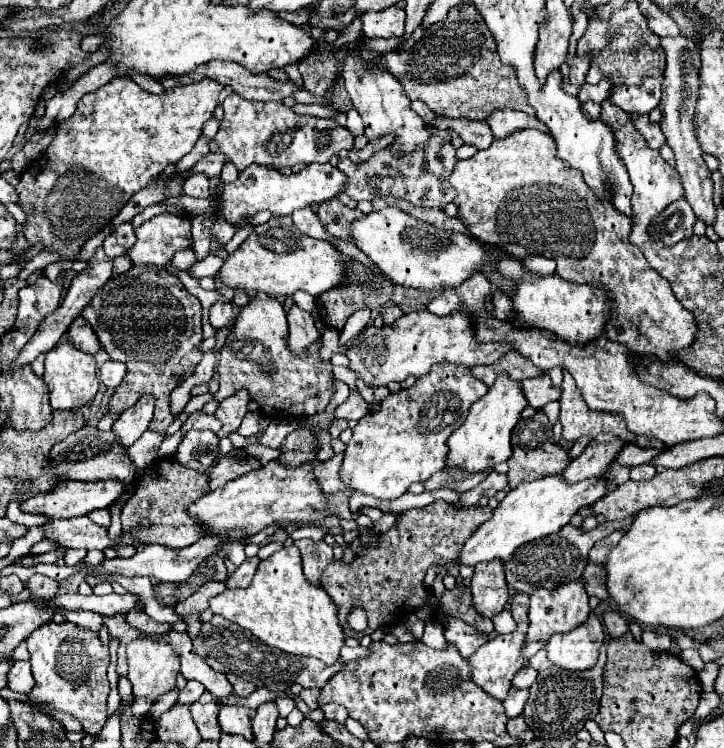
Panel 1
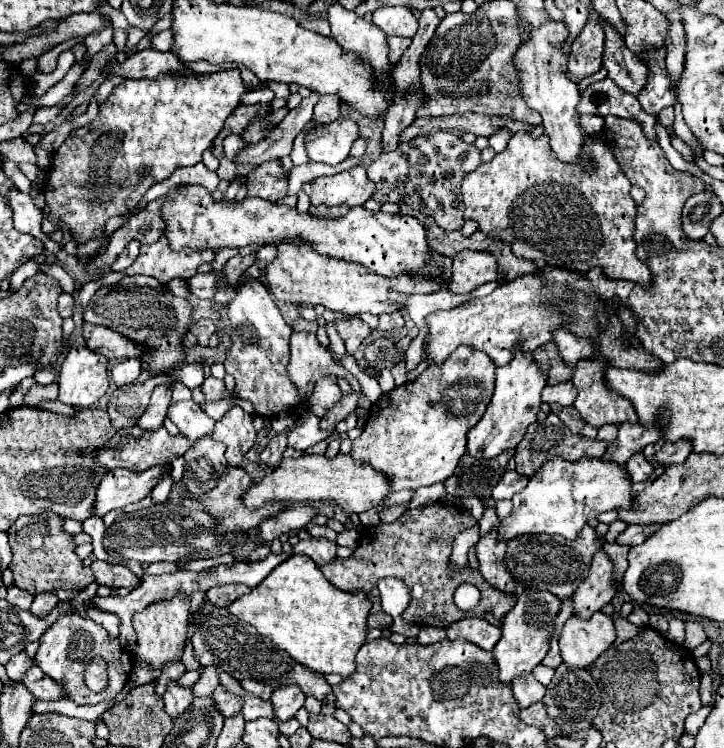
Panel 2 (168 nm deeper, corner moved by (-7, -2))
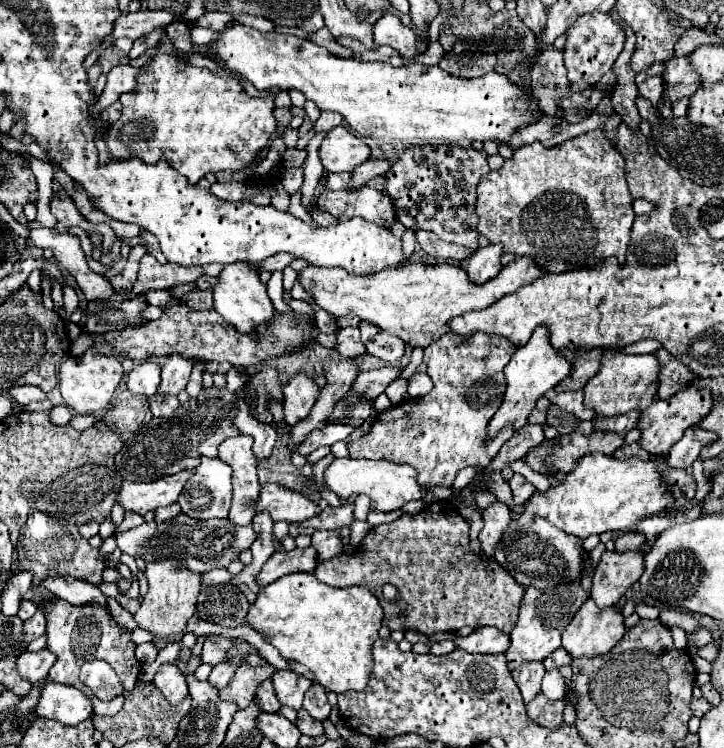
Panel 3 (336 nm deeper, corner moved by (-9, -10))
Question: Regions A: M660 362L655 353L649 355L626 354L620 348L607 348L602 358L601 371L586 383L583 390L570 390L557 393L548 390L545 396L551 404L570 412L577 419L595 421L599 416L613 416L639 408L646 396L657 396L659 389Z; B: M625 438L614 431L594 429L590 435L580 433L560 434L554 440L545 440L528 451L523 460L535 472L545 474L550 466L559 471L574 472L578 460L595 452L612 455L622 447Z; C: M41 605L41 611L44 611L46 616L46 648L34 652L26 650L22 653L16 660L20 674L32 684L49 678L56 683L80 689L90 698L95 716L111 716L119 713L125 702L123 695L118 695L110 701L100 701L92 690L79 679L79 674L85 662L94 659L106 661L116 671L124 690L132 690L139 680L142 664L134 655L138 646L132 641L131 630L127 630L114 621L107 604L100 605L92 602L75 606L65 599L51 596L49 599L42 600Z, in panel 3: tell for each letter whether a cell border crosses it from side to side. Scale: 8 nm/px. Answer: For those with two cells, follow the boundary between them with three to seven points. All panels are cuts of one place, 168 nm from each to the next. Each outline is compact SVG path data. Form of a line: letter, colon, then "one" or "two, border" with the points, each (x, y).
A: two, border (583, 390), (583, 403), (598, 416)
B: one
C: two, border (46, 649), (49, 649), (56, 658), (49, 668), (47, 677)

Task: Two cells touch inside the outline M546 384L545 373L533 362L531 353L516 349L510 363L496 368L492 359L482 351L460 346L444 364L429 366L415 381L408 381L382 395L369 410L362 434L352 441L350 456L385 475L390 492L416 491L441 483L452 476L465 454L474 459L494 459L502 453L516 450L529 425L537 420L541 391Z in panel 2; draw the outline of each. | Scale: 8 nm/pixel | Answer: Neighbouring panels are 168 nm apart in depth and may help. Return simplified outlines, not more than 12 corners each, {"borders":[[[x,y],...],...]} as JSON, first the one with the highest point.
{"borders":[[[460,346],[383,394],[350,456],[390,492],[450,478],[496,365]],[[516,349],[495,370],[492,399],[467,454],[516,450],[537,420],[545,373]]]}

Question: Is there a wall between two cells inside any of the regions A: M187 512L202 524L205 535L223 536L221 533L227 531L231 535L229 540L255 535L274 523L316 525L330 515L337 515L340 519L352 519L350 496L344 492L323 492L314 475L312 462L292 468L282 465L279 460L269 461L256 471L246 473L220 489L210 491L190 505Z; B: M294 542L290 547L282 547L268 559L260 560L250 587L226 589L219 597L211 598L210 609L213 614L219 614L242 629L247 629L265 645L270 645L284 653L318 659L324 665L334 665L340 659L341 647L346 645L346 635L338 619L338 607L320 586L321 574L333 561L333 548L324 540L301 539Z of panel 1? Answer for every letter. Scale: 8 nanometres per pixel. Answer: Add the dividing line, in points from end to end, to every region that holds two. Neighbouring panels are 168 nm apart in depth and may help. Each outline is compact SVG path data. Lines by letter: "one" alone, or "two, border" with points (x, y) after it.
A: one
B: two, border (293, 544), (300, 554), (303, 574), (311, 582), (319, 585)

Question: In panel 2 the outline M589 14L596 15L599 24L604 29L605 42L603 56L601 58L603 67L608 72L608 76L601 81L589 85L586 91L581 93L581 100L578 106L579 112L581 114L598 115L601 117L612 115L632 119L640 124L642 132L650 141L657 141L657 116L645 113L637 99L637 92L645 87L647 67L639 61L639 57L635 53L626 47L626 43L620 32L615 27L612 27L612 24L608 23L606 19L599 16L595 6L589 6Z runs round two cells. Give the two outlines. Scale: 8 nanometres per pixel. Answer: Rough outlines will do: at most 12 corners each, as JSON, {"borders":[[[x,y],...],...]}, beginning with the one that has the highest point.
{"borders":[[[596,15],[604,29],[601,58],[608,76],[637,95],[647,67],[626,47],[620,32]],[[609,76],[581,93],[581,114],[632,119],[657,141],[657,116]]]}

